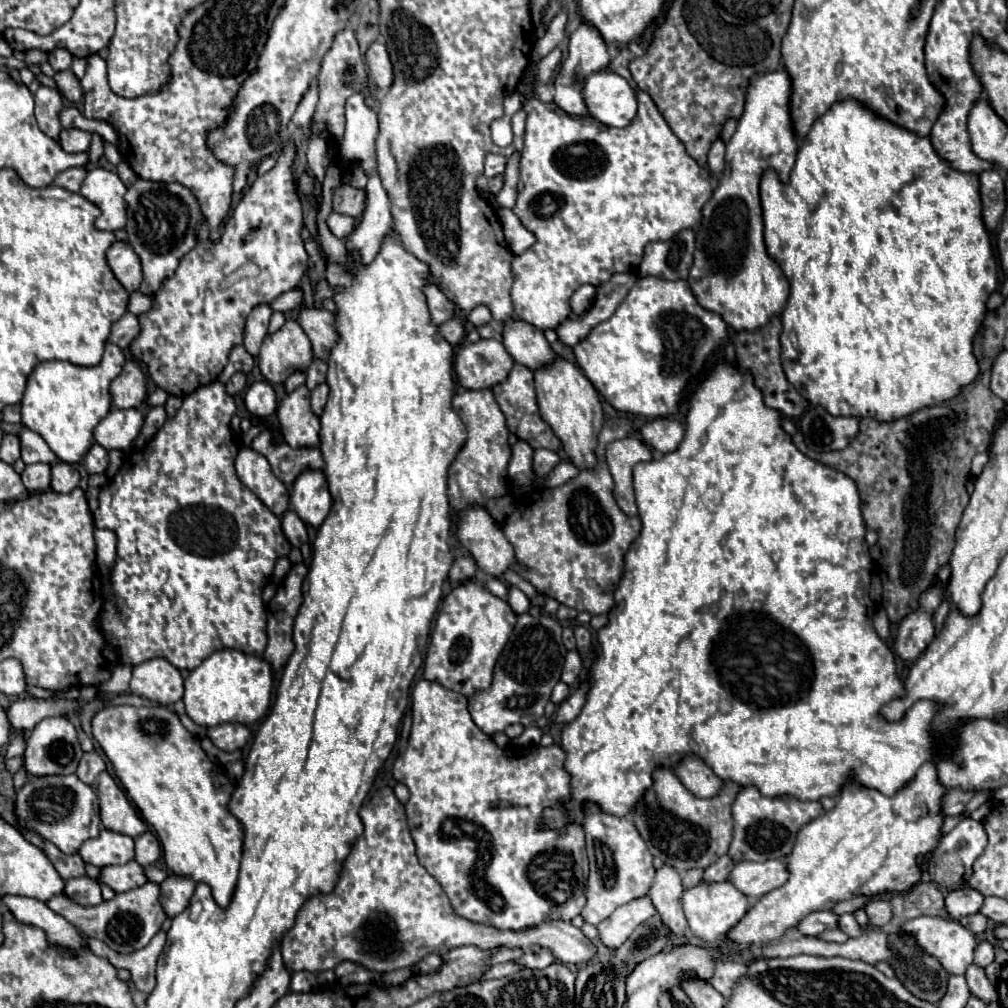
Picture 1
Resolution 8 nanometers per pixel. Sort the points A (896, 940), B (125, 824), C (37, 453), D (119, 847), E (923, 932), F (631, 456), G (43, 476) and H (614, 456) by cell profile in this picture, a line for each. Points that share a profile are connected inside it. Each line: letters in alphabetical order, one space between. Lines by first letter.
A
B
C
D
E
F H
G

